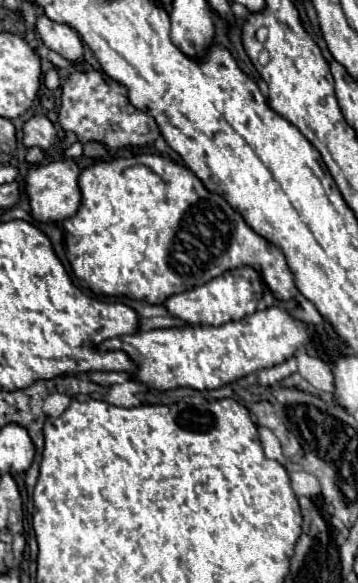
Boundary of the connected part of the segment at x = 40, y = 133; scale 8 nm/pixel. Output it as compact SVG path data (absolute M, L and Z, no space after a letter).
M33 116L23 128L23 142L27 148L37 146L41 150L49 150L57 140L57 130L45 116Z

